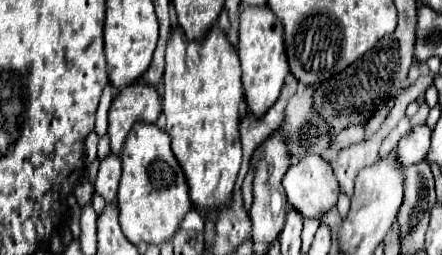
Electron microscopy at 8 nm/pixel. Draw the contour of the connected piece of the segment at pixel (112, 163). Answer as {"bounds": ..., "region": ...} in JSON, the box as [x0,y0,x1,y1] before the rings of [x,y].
{"bounds":[95,153,121,203],"region":[[[109,153],[99,165],[99,173],[95,179],[95,191],[101,193],[107,203],[113,203],[117,197],[119,181],[121,181],[121,159]]]}

